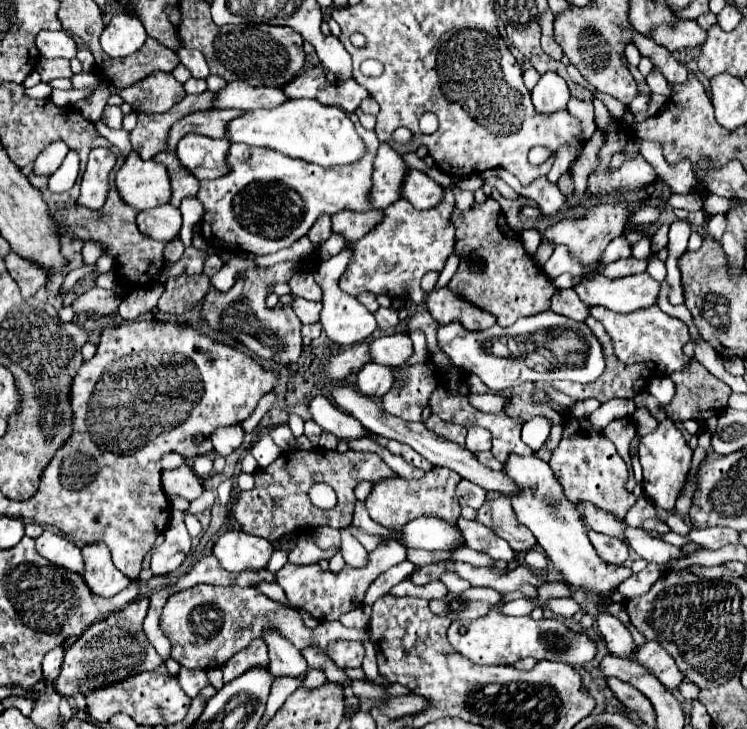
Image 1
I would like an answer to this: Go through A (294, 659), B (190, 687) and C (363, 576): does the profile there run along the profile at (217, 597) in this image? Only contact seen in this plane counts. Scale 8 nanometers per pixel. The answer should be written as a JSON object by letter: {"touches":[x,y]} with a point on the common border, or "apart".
{"A":{"touches":[282,636]},"B":{"touches":[194,668]},"C":{"touches":[329,620]}}

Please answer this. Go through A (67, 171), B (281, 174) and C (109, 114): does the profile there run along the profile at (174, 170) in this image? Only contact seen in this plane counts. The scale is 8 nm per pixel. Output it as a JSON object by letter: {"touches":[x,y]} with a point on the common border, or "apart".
{"A":"apart","B":{"touches":[198,188]},"C":"apart"}

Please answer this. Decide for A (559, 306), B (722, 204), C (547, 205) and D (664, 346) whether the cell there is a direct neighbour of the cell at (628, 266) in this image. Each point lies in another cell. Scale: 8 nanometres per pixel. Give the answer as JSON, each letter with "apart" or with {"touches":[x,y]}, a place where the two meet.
{"A":"apart","B":"apart","C":"apart","D":"apart"}

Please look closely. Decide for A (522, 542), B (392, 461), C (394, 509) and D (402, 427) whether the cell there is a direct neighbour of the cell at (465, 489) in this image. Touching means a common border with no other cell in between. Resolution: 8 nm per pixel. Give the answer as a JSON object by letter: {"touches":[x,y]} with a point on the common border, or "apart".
{"A":{"touches":[481,505]},"B":"apart","C":{"touches":[456,494]},"D":{"touches":[475,484]}}

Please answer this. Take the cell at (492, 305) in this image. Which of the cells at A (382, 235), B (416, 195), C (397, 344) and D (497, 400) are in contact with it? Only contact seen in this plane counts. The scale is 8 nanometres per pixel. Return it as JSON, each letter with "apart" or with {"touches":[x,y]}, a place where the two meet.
{"A":{"touches":[454,227]},"B":"apart","C":"apart","D":"apart"}

